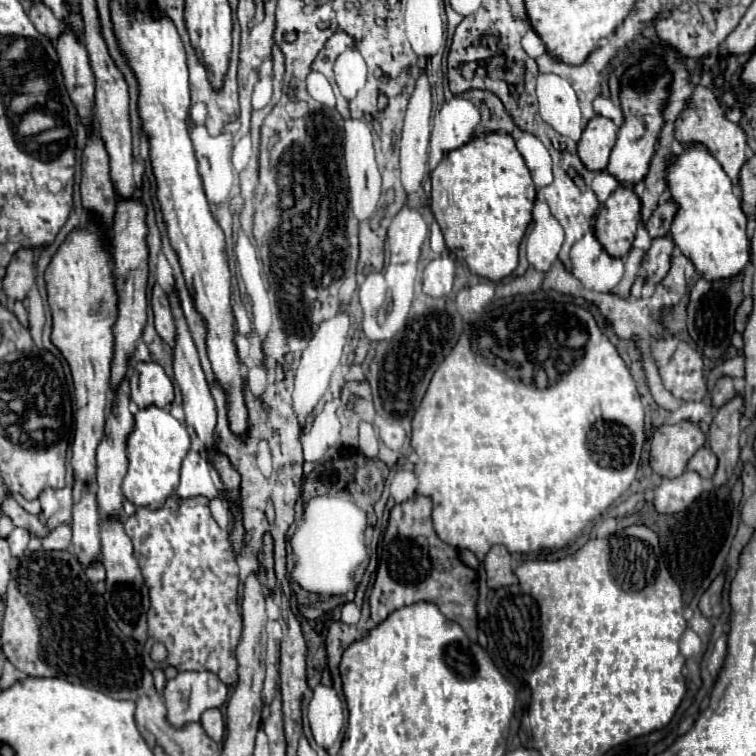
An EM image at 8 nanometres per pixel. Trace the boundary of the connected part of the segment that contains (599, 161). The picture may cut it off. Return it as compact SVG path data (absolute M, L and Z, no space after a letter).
M594 115L588 121L578 141L578 155L590 171L606 169L610 151L616 143L616 135L618 135L618 127L610 119L602 115Z

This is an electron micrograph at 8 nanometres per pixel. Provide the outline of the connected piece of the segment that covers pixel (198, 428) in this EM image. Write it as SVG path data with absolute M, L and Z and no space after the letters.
M168 293L168 301L170 301L170 307L172 307L172 315L174 315L174 321L176 321L176 343L174 343L174 377L180 385L180 391L182 391L182 397L184 397L184 411L186 411L186 421L190 423L190 427L196 431L202 447L206 449L212 449L212 443L214 443L214 427L216 427L216 405L214 405L214 399L210 395L210 389L208 389L208 383L204 379L204 371L200 367L200 359L198 359L198 353L196 353L196 345L190 337L190 331L188 331L188 325L186 325L186 319L184 319L184 313L182 313L182 307L180 307L180 299L176 293Z

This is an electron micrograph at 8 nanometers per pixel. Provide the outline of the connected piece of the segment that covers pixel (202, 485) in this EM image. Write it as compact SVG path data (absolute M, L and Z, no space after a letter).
M190 451L186 455L186 459L182 461L180 485L176 489L176 495L182 499L196 497L196 495L212 499L218 495L218 489L210 477L208 463L196 451Z

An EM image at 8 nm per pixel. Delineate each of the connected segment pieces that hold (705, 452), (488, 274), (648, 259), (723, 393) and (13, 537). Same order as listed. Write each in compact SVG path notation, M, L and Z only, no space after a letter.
M708 447L698 449L694 453L694 457L688 461L688 469L696 471L704 479L710 479L714 475L716 467L718 467L718 459L716 459L716 455Z
M488 133L476 137L470 143L450 151L430 175L432 181L432 213L442 227L448 249L460 249L468 269L474 275L490 281L508 277L518 267L518 247L532 221L532 205L536 199L536 187L530 179L530 171L518 153L514 139L506 133Z
M660 237L660 239L652 241L652 247L646 251L644 261L642 261L646 283L654 285L654 283L660 283L664 279L664 275L670 269L672 249L674 249L674 243L666 237Z
M722 377L722 379L716 383L714 391L712 391L712 407L720 409L720 407L726 405L734 395L736 395L736 389L734 389L732 379L730 379L730 377Z
M14 527L14 531L8 535L8 545L10 545L10 551L12 551L12 557L20 557L30 541L30 533L22 527Z

